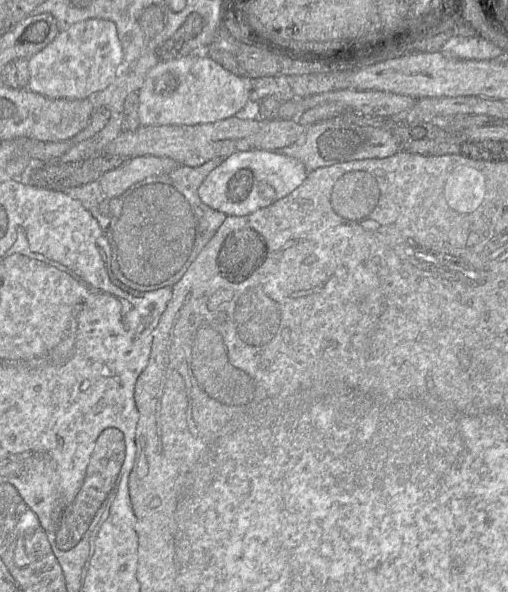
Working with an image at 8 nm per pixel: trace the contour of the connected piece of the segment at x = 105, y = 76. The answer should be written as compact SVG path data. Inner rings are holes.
M88 19L60 31L55 39L28 59L27 89L51 99L86 99L105 90L118 76L123 49L114 22Z

